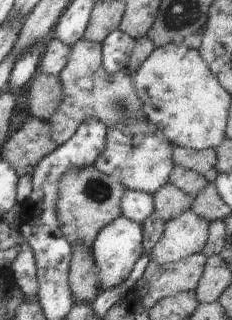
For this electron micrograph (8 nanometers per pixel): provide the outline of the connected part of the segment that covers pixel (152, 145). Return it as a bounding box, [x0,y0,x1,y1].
[93,120,174,194]

